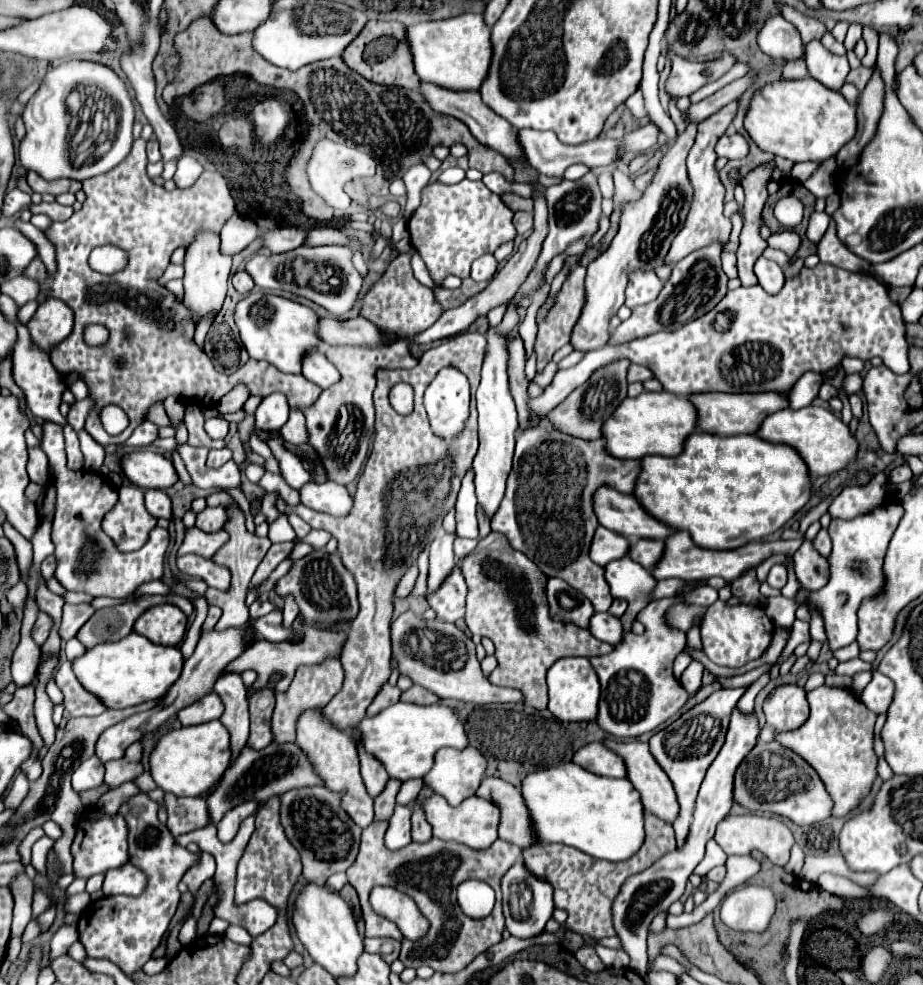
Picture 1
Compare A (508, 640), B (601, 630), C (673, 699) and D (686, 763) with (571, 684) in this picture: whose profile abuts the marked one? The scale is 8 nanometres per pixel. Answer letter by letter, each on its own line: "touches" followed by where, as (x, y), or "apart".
A: touches (550, 667)
B: apart
C: touches (599, 686)
D: apart

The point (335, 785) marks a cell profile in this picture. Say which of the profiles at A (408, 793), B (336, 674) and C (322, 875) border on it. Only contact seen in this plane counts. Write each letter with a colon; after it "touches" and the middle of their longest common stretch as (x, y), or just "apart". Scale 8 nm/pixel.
A: apart
B: touches (297, 721)
C: touches (341, 806)

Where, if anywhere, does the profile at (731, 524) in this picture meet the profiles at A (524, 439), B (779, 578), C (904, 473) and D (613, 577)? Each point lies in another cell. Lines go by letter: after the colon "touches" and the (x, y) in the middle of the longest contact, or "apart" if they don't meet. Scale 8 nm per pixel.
A: touches (636, 477)
B: apart
C: apart
D: apart

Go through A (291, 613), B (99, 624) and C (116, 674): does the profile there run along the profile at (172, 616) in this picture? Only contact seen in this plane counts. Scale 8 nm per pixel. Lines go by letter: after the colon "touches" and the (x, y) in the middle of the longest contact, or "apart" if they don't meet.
A: apart
B: touches (152, 606)
C: touches (152, 641)

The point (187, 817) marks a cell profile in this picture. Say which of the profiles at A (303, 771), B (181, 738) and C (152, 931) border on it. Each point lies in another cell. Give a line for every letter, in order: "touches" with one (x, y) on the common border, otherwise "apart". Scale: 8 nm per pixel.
A: touches (208, 810)
B: touches (181, 796)
C: touches (170, 831)

